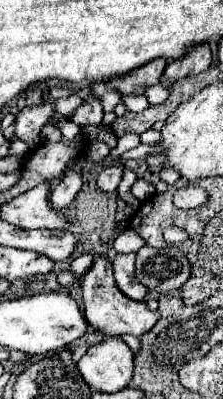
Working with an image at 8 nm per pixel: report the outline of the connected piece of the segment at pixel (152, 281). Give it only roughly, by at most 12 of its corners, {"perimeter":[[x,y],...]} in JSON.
{"perimeter":[[143,246],[135,276],[161,294],[191,278],[191,264],[177,246]]}

